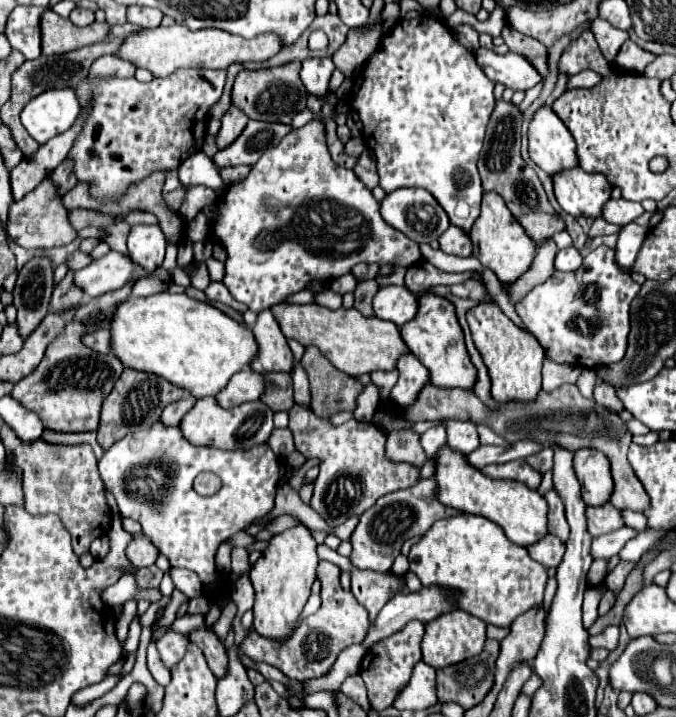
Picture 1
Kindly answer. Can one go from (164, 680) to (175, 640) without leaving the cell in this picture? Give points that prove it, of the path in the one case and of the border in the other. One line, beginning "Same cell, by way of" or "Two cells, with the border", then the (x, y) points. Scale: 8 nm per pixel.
Two cells, with the border (156, 642), (157, 651), (159, 651), (161, 661), (163, 661), (163, 665), (165, 665), (165, 667), (167, 668), (170, 668)

